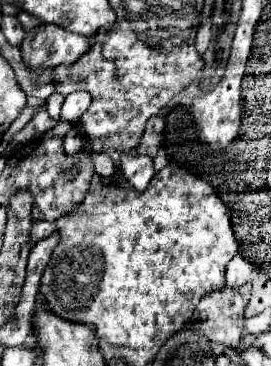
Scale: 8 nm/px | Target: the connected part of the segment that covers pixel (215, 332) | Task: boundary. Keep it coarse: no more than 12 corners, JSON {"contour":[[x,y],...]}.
{"contour":[[232,288],[200,298],[186,326],[238,350],[244,300]]}

